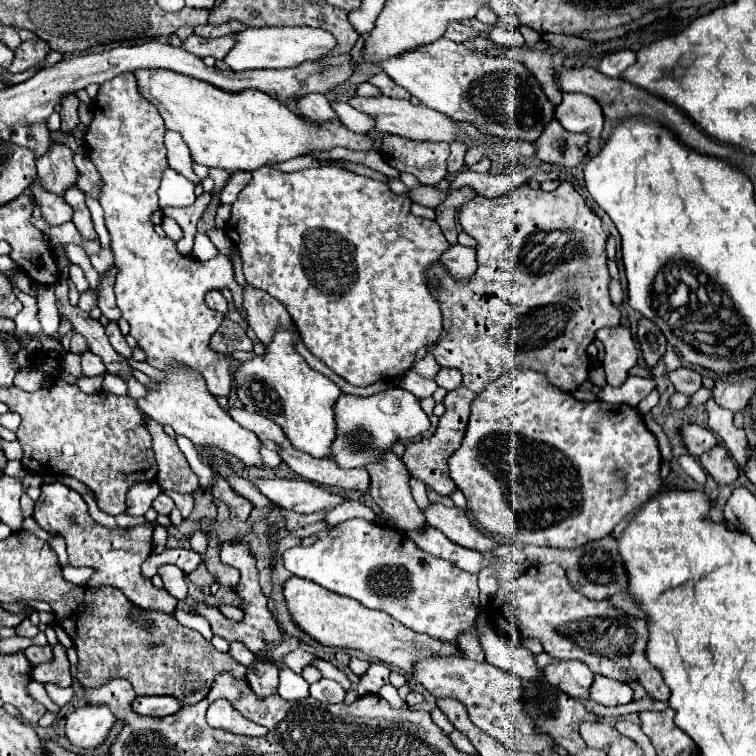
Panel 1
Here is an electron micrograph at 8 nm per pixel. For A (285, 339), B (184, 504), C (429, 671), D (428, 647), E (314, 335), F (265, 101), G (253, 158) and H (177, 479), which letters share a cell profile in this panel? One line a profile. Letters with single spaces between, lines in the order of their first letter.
A
B
C
D
E
F G
H

